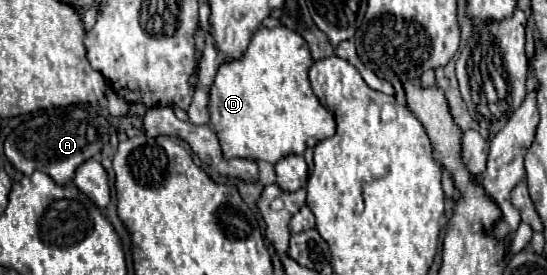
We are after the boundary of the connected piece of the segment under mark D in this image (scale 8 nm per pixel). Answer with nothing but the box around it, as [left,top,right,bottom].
[210,25,336,163]

